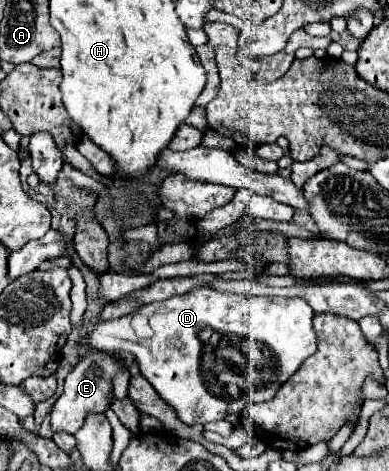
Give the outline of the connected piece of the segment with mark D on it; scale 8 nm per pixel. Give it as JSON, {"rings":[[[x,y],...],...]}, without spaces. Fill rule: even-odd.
{"rings":[[[208,287],[194,289],[192,293],[176,295],[164,301],[156,301],[136,309],[134,313],[102,321],[88,339],[82,339],[84,345],[96,347],[100,351],[128,351],[136,357],[140,373],[150,381],[156,393],[176,411],[176,415],[187,425],[220,421],[226,413],[240,415],[240,411],[252,401],[268,401],[276,395],[276,389],[288,381],[298,367],[316,351],[316,333],[310,327],[314,317],[312,307],[306,299],[294,297],[244,297],[234,293],[218,293]],[[140,317],[140,327],[144,335],[136,335],[134,319]],[[244,335],[256,343],[262,343],[272,359],[276,361],[278,371],[244,371]]]}

